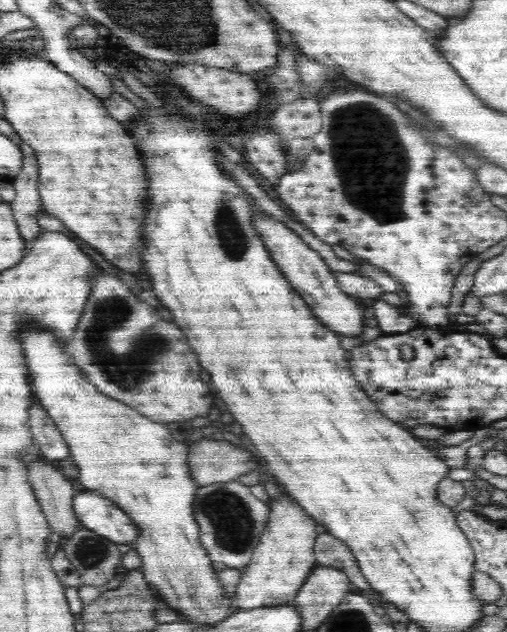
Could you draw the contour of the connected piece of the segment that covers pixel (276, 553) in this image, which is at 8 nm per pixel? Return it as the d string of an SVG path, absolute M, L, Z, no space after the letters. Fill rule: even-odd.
M283 495L271 503L269 525L253 552L251 562L243 569L241 580L234 595L234 607L249 610L257 607L279 607L294 603L301 585L317 567L313 555L313 543L321 533L318 523L291 497Z

